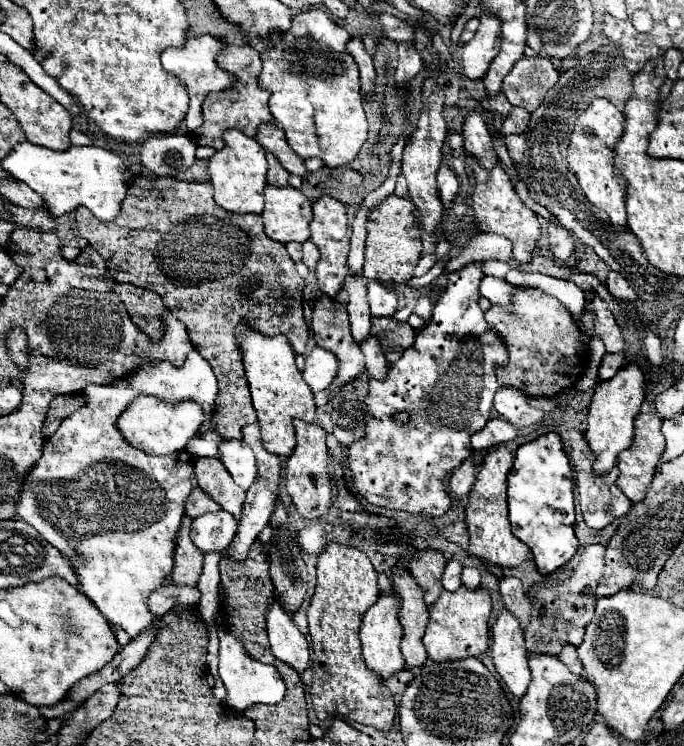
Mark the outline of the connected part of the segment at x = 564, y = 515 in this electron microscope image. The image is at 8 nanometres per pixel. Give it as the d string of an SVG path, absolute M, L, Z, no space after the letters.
M549 432L533 442L519 446L515 454L513 474L507 477L509 520L513 534L531 548L533 560L541 574L549 574L567 564L577 550L577 538L573 532L573 486L571 462L563 450L559 434Z

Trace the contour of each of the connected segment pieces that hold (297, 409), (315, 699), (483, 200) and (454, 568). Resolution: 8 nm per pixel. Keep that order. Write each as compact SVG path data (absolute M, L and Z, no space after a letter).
M245 320L235 328L235 336L237 336L237 346L243 358L245 376L249 380L253 408L257 410L257 418L261 424L263 444L269 452L275 452L279 456L289 456L295 448L295 430L291 420L301 418L305 422L313 422L313 416L315 416L313 392L305 384L301 372L295 366L297 354L293 354L291 344L285 336L281 334L273 338L263 336L255 328L251 328Z
M329 542L317 556L317 586L307 610L309 634L313 640L311 704L319 720L341 716L381 730L391 728L395 702L381 686L381 678L365 666L359 642L361 618L377 598L377 572L367 554L353 546Z
M467 156L467 164L475 178L475 186L473 186L473 194L471 194L471 222L475 224L477 232L479 234L493 232L493 234L505 236L513 244L515 260L519 260L519 262L531 260L531 250L535 250L535 246L541 238L539 216L519 200L519 196L515 194L501 164L495 164L491 170L485 170L475 156Z
M457 560L447 562L447 568L445 568L443 578L441 578L441 584L443 584L445 590L453 592L453 590L457 590L461 586L461 570L463 570L461 562L457 562Z

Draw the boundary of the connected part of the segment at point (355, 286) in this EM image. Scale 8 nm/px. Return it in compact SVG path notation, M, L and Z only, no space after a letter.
M347 276L345 290L349 292L347 312L349 312L351 332L353 332L355 342L363 344L363 340L369 336L369 326L371 326L371 312L365 298L365 282L361 278Z

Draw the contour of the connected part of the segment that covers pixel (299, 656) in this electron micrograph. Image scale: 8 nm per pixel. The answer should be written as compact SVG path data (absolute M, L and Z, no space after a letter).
M273 602L269 608L267 632L271 652L295 672L305 672L309 666L309 644L293 624L291 616L277 602Z

